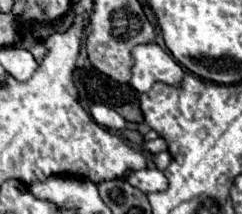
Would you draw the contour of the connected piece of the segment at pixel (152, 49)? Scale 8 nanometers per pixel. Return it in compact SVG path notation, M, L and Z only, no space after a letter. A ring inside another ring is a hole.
M158 43L136 45L132 49L132 59L134 65L130 85L138 93L146 93L156 81L164 81L168 85L180 85L184 77L184 69Z

